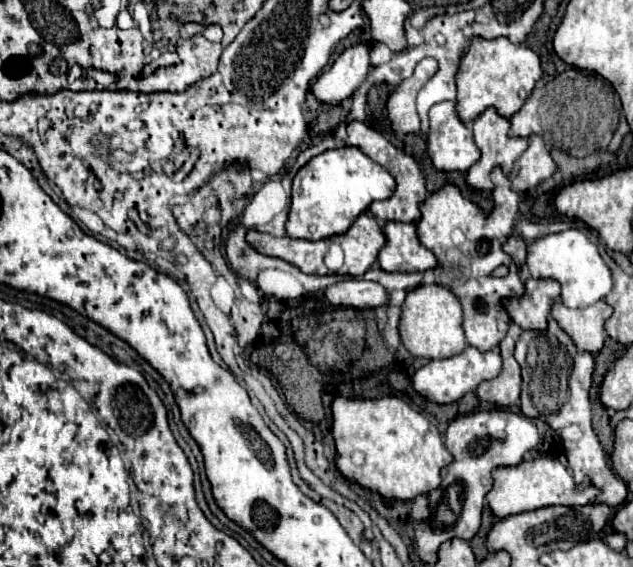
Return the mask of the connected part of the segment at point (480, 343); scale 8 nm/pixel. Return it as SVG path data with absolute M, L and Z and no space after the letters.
M465 305L463 317L467 343L481 351L491 351L497 347L509 329L509 317L503 305L489 305L489 313L473 313L473 309Z

